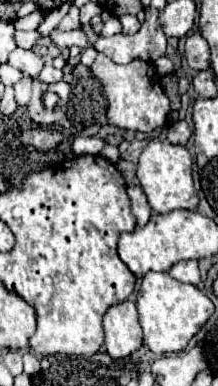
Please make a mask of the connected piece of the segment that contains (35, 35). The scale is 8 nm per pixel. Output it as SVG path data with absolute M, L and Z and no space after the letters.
M16 31L16 45L22 49L32 49L40 39L42 39L42 33L38 33L38 31L32 31L32 33Z

